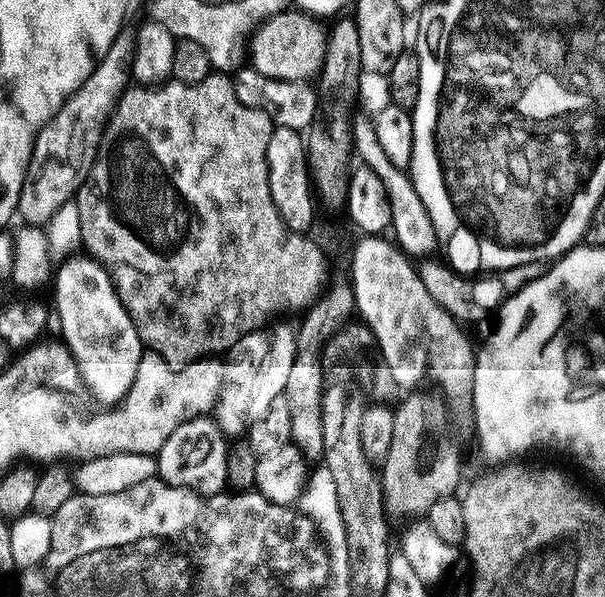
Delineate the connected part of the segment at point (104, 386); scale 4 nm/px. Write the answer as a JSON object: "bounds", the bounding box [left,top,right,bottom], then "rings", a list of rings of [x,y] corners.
{"bounds":[54,254,144,406],"rings":[[[86,254],[65,259],[54,282],[54,300],[58,303],[61,339],[78,363],[78,372],[89,395],[110,406],[130,395],[130,388],[142,361],[144,345],[124,310],[110,275],[97,260]]]}

